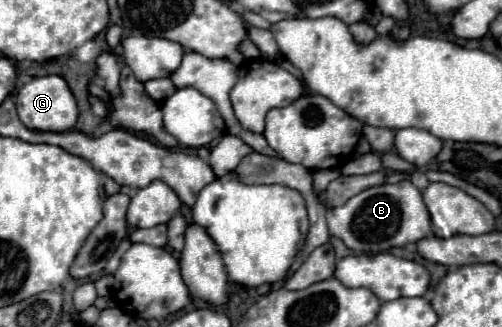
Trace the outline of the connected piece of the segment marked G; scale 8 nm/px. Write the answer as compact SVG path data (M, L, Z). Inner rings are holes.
M58 75L34 77L30 83L20 87L16 93L16 109L18 109L20 121L28 129L36 129L36 131L68 131L74 127L78 117L76 99L68 89L66 81Z

